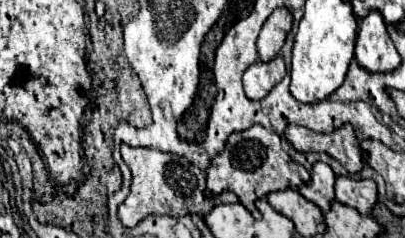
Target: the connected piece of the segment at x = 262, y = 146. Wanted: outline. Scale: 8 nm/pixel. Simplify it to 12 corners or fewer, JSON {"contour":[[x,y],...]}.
{"contour":[[261,125],[231,133],[207,167],[213,195],[259,197],[299,171],[281,137]]}

